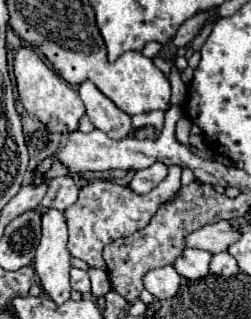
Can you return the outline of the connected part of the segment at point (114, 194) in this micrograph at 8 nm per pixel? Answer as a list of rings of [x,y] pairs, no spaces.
[[[175,164],[169,166],[169,174],[165,180],[165,196],[151,196],[151,194],[135,196],[135,192],[131,192],[125,186],[105,182],[105,180],[91,180],[91,184],[79,190],[79,200],[65,212],[67,226],[69,226],[67,246],[69,246],[71,256],[85,260],[91,268],[105,270],[105,262],[101,256],[103,246],[107,246],[111,240],[129,236],[137,232],[139,228],[145,228],[151,216],[157,212],[159,204],[163,204],[167,196],[175,196],[175,192],[179,190],[181,170],[183,170],[181,166],[175,166]]]

